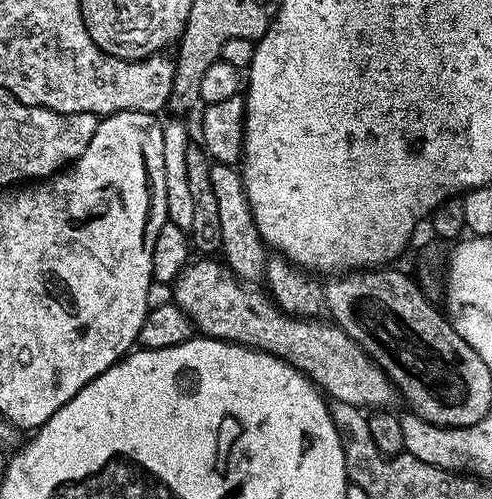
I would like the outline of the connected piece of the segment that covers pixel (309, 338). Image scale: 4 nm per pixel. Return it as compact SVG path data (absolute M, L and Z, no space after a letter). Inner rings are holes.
M196 260L189 261L188 265L185 266L184 270L176 277L176 281L174 283L174 301L177 306L182 308L182 312L187 318L192 321L193 327L203 337L205 338L217 338L218 340L222 340L223 342L237 342L239 346L251 346L258 350L264 350L267 354L273 354L274 357L280 358L284 362L289 362L290 365L293 366L296 370L301 370L306 378L312 379L313 382L316 383L317 387L332 402L342 402L344 404L350 404L351 406L359 406L368 412L380 412L385 408L391 407L388 406L392 401L397 401L398 391L395 386L393 386L390 379L388 379L388 375L385 374L384 369L376 363L374 359L372 359L372 355L365 352L361 346L350 335L344 331L344 329L335 322L331 320L325 320L323 317L318 318L297 318L288 313L286 310L280 309L279 306L276 305L275 302L272 301L271 297L263 289L257 288L255 285L241 282L239 278L236 277L235 274L232 273L231 270L228 269L227 265L223 261L217 260L217 262L212 262L216 260L200 260L204 262L196 262Z

